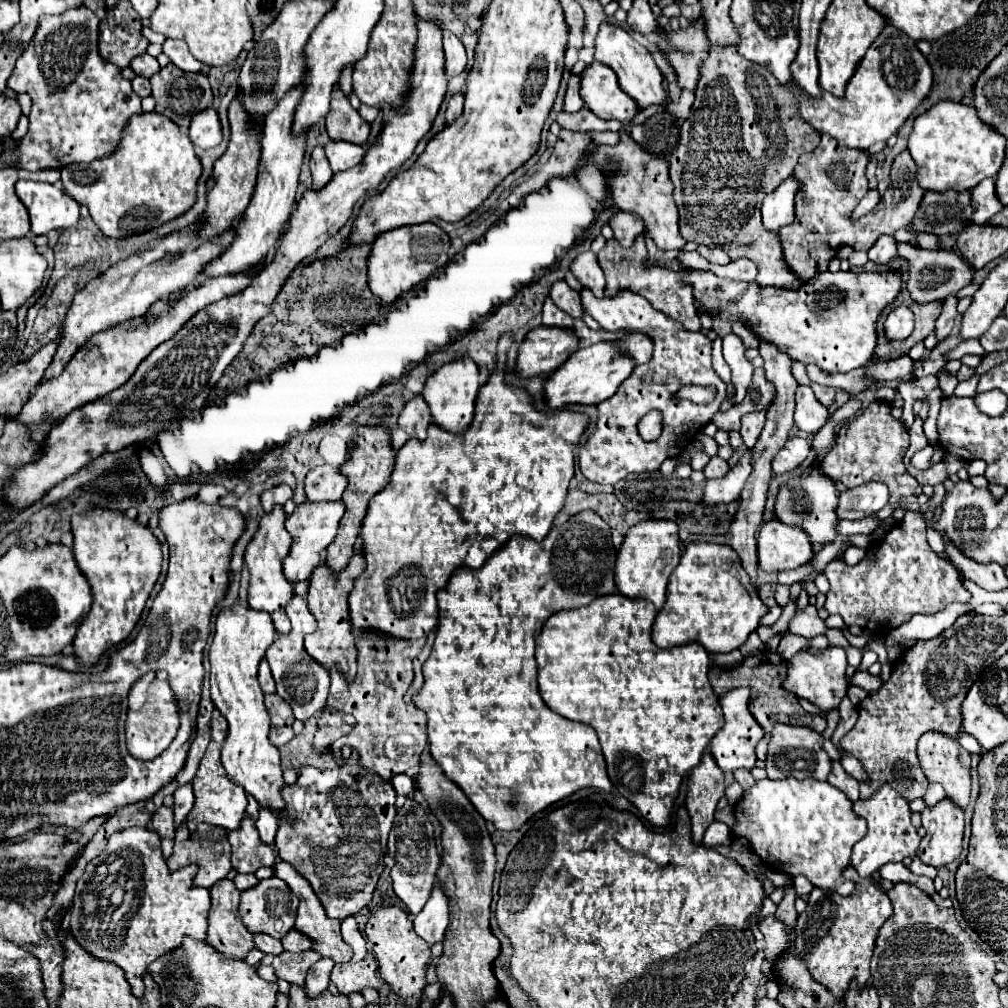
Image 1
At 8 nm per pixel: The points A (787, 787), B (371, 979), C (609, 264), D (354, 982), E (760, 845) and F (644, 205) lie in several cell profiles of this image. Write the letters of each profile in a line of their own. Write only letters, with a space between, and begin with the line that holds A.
A E
B D
C
F

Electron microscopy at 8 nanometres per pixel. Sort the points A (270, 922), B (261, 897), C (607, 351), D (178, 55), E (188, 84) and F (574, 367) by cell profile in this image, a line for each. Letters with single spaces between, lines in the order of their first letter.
A B
C F
D
E

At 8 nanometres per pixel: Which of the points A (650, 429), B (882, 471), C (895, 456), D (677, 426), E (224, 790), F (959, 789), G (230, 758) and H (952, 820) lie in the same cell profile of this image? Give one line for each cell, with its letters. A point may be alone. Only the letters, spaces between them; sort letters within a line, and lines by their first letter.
A
B C
D
E
F
G
H

